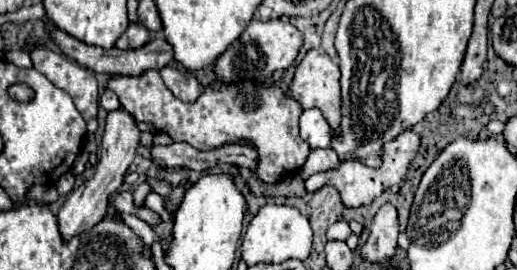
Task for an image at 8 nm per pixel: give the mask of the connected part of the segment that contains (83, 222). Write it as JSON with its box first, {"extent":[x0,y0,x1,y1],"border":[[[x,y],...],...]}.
{"extent":[58,111,140,239],"border":[[[110,111],[106,119],[106,131],[102,137],[102,151],[100,151],[100,163],[96,165],[96,173],[92,179],[84,181],[80,187],[76,187],[68,199],[64,201],[60,213],[58,213],[58,223],[60,223],[60,233],[64,239],[70,239],[86,229],[92,229],[104,215],[106,215],[106,205],[114,193],[118,193],[120,185],[124,183],[124,175],[128,171],[128,165],[132,163],[138,147],[138,135],[140,131],[136,129],[134,117],[124,111]]]}

